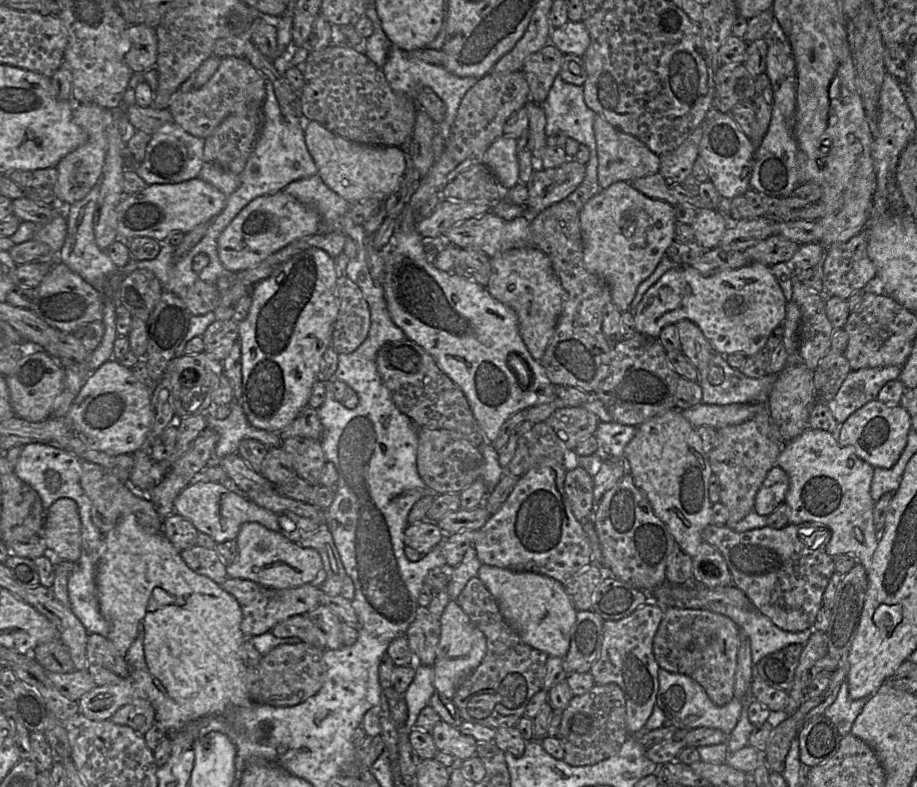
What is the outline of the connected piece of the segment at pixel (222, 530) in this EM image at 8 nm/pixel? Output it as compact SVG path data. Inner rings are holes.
M199 476L185 487L174 501L175 513L190 520L198 532L211 536L215 542L235 540L246 522L258 522L266 528L280 532L279 514L260 507L241 493L236 486L212 482Z

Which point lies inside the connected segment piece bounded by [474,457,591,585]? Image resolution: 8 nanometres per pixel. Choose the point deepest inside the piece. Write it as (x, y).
(535, 530)

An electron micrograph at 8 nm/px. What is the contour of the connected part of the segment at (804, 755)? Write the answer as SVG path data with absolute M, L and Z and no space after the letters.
M824 714L810 718L798 733L799 759L807 767L814 767L834 755L842 736L834 723Z

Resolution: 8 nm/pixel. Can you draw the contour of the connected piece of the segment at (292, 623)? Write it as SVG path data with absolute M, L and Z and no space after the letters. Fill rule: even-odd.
M306 614L295 615L277 624L271 631L278 638L298 637L302 642L326 650L321 631Z

